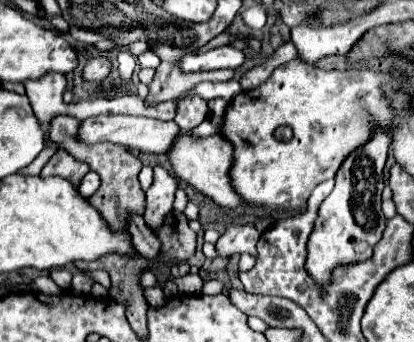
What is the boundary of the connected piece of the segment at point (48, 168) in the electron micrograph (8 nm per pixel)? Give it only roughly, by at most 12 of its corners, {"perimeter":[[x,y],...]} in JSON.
{"perimeter":[[58,150],[42,176],[62,176],[74,186],[90,168]]}

